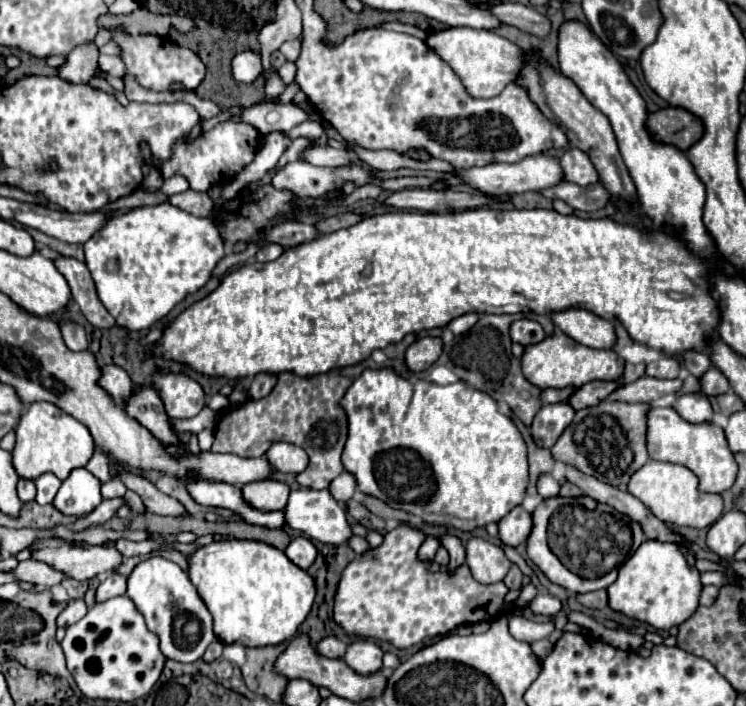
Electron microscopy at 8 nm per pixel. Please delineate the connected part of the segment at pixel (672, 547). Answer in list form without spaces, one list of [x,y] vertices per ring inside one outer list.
[[[647,539],[641,543],[641,547],[621,565],[619,577],[615,583],[607,587],[609,593],[609,607],[643,623],[649,623],[655,629],[671,629],[673,625],[681,625],[685,619],[693,615],[693,611],[699,607],[699,595],[701,595],[701,579],[699,571],[695,567],[695,555],[681,547],[679,543],[663,543],[655,539]]]

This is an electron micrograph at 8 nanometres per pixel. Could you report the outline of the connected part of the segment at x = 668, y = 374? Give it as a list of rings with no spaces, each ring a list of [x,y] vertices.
[[[661,357],[659,361],[653,361],[647,365],[647,375],[657,379],[675,379],[681,371],[681,365],[675,357]]]

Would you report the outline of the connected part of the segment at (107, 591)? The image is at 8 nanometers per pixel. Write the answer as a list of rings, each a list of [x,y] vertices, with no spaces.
[[[111,573],[99,587],[97,587],[97,601],[107,601],[117,595],[125,595],[127,591],[127,577],[119,573]]]

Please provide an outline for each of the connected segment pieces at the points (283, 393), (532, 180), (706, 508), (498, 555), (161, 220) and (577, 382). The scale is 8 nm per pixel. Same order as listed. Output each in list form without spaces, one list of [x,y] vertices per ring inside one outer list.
[[[285,371],[279,375],[277,385],[267,397],[247,399],[243,405],[229,407],[219,413],[211,451],[235,453],[241,457],[263,457],[273,443],[287,441],[303,447],[309,455],[309,467],[299,475],[299,483],[309,489],[327,489],[331,481],[343,473],[341,451],[347,439],[347,415],[339,401],[349,385],[351,379],[337,371],[303,379]]]
[[[527,155],[525,159],[521,159],[519,163],[491,163],[491,165],[485,165],[485,167],[471,167],[471,169],[461,169],[459,175],[463,177],[463,181],[485,193],[485,195],[491,195],[491,197],[503,197],[503,195],[519,195],[519,193],[525,193],[525,191],[543,191],[547,187],[553,187],[557,183],[563,181],[563,171],[561,171],[561,165],[559,165],[559,159],[557,157],[551,157],[551,155]]]
[[[649,461],[629,481],[629,493],[635,495],[657,519],[677,527],[711,527],[723,513],[723,499],[719,493],[699,491],[699,479],[683,465]]]
[[[471,537],[465,543],[465,551],[467,551],[465,563],[469,565],[471,575],[479,583],[503,581],[503,577],[511,567],[511,561],[505,557],[503,549],[481,537]]]
[[[171,203],[139,207],[125,215],[111,217],[109,223],[85,243],[85,263],[93,275],[101,303],[115,317],[117,325],[131,331],[149,329],[189,293],[201,289],[209,281],[211,271],[223,259],[223,255],[225,245],[215,223],[209,217],[195,217]]]
[[[555,331],[551,337],[545,337],[539,343],[527,345],[525,353],[521,357],[523,375],[529,383],[537,385],[539,389],[561,389],[561,387],[581,387],[593,379],[601,381],[615,381],[623,375],[623,359],[613,349],[591,349],[585,347],[571,337],[567,337],[563,331]]]

